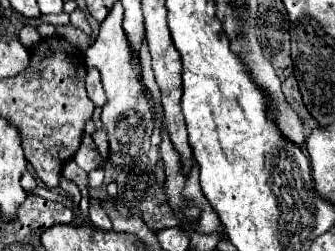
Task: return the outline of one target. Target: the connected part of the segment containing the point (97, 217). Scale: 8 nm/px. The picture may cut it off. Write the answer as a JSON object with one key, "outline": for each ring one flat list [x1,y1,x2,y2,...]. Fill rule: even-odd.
{"outline":[[91,199,89,203,91,203,91,205,89,205,89,219,91,219,93,227,97,227,97,229,101,229,101,231,111,231,111,229,113,229,111,219,109,219,107,213,101,209,99,199]]}

